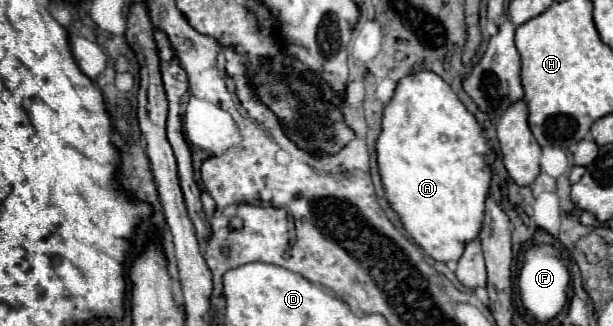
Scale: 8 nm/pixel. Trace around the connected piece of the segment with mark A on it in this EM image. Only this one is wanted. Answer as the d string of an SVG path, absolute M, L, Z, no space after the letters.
M422 70L398 82L392 100L384 108L376 154L388 204L410 238L438 262L458 260L464 246L474 240L482 228L484 202L490 188L490 158L494 158L494 152L476 118L464 108L454 90L438 74Z

